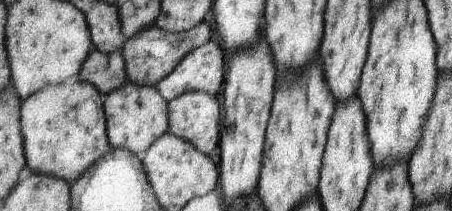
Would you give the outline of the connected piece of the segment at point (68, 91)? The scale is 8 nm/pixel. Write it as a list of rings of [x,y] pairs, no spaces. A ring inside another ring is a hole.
[[[78,77],[68,79],[61,85],[49,86],[42,93],[36,93],[28,101],[24,101],[22,121],[24,121],[28,167],[36,173],[56,175],[60,179],[66,179],[71,185],[78,181],[98,159],[103,159],[104,155],[112,152],[113,146],[108,138],[104,103],[104,96],[93,84],[82,82]]]

